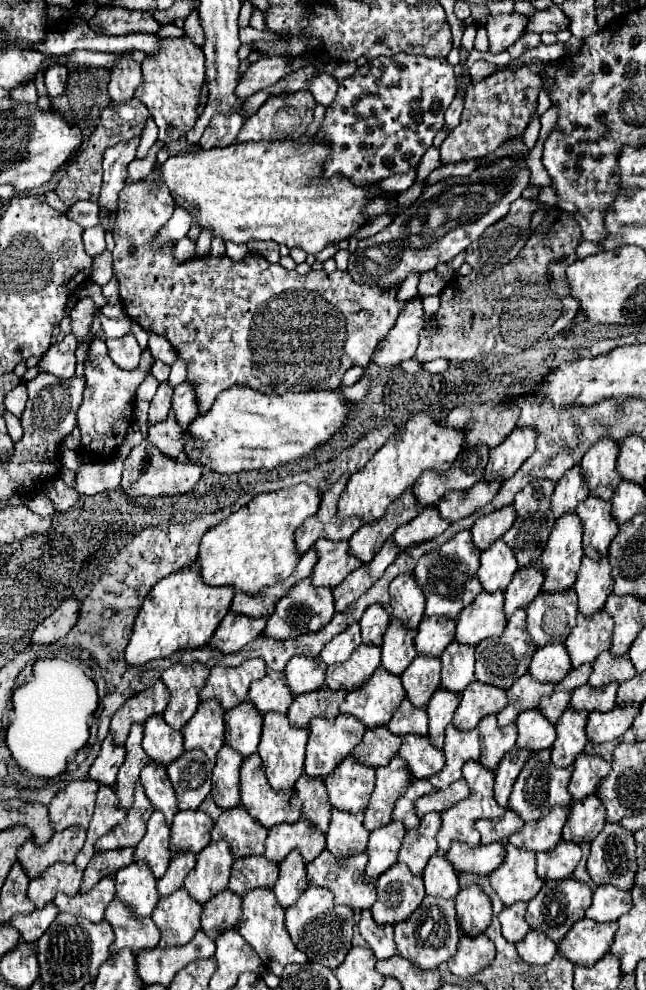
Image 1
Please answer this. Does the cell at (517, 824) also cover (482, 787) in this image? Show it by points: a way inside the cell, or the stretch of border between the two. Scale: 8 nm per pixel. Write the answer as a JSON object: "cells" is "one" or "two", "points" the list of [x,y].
{"cells":"two","points":[[481,845],[481,836],[478,830],[476,830],[475,823],[479,819],[501,818],[506,813],[507,809]]}

